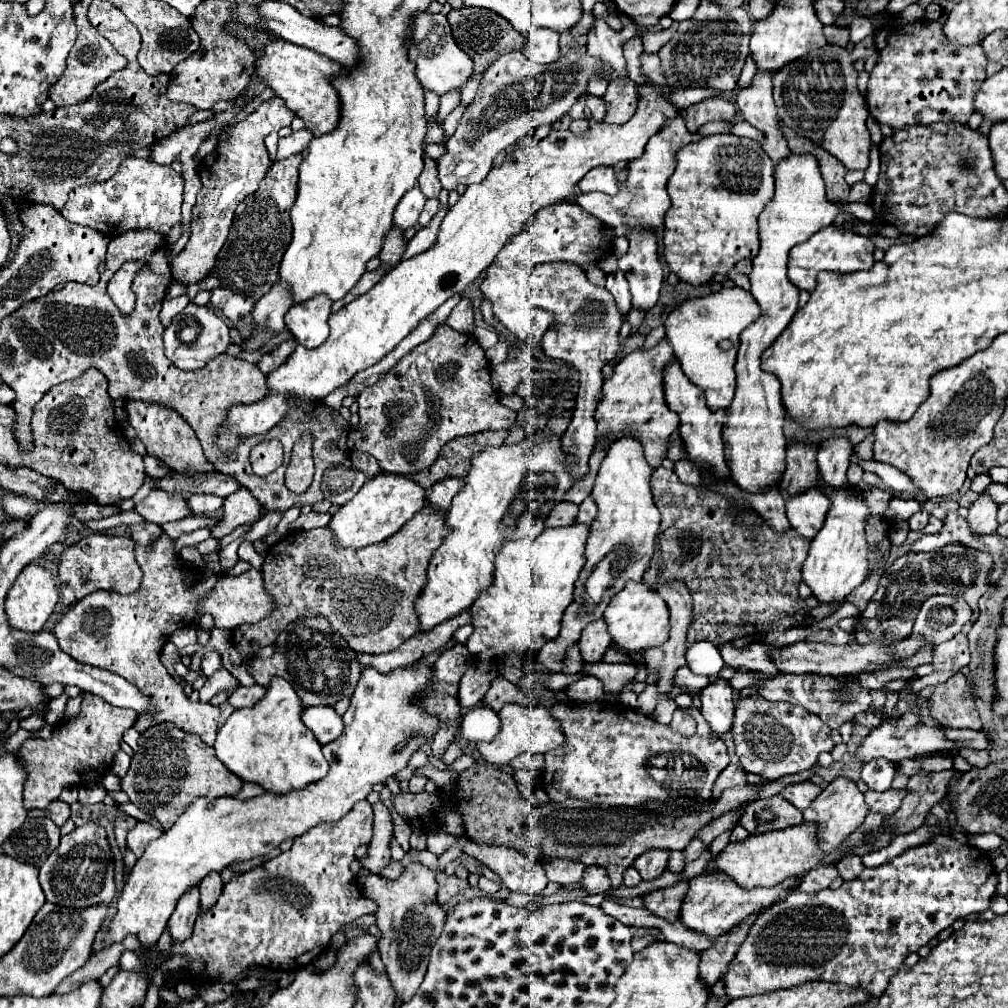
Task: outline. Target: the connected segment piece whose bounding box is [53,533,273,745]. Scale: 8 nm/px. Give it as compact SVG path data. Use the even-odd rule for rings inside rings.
M161 533L161 537L155 539L147 547L137 545L135 557L139 561L139 567L143 569L143 583L135 593L121 595L121 593L113 593L113 591L105 591L105 589L95 591L95 593L87 595L83 601L75 603L69 609L69 613L63 615L63 619L57 623L53 633L59 639L59 647L65 653L69 653L75 661L87 663L93 667L101 667L101 669L121 675L123 679L131 681L143 693L143 697L147 697L151 701L153 711L147 713L147 717L137 717L137 721L133 725L135 731L143 733L155 723L171 721L189 733L197 733L207 745L213 745L217 729L219 729L219 707L213 707L211 703L191 703L189 697L185 695L183 687L175 679L171 679L167 669L161 665L161 661L159 661L161 649L177 629L191 625L193 619L197 619L205 613L211 613L215 617L217 627L227 627L227 629L239 627L241 623L257 623L259 619L269 615L269 611L273 609L273 599L263 589L263 575L253 567L247 573L231 575L231 577L227 577L223 573L199 573L199 571L195 571L195 567L193 569L187 567L175 551L175 539L171 539L165 533ZM187 575L193 575L191 583L185 581Z

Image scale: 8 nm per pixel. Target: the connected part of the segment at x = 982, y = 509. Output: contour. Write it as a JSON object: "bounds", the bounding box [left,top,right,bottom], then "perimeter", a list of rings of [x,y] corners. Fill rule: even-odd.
{"bounds":[967,495,999,535],"perimeter":[[[979,495],[979,499],[969,507],[967,523],[971,531],[977,535],[991,535],[997,533],[999,527],[995,515],[997,515],[997,505],[987,495]]]}

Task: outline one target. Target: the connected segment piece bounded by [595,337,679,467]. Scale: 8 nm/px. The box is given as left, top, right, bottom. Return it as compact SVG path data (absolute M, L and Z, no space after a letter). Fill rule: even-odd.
M663 337L649 351L637 349L625 355L615 367L615 375L603 383L603 393L599 407L595 411L597 433L613 435L615 439L623 435L633 435L643 443L645 457L651 467L659 467L665 457L665 445L669 435L679 427L679 415L673 413L665 403L665 387L663 387L663 371L673 359L673 349Z

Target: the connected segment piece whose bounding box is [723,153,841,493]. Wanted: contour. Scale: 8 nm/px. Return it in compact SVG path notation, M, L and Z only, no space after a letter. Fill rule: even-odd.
M787 155L775 165L775 193L759 215L759 239L761 249L753 259L751 269L751 295L761 307L761 317L741 333L741 345L737 353L735 373L737 391L735 399L727 409L723 441L725 457L731 469L731 479L745 491L757 493L775 483L785 471L785 447L783 435L783 403L781 383L773 373L761 369L763 351L781 335L797 311L799 289L787 277L789 251L793 245L811 237L821 227L833 225L841 207L825 197L825 183L819 173L819 161L809 155Z

